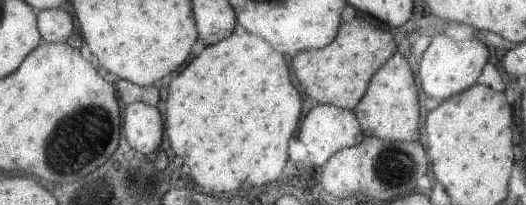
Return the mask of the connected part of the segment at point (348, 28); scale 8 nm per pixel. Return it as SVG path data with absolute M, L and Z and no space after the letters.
M353 18L341 23L335 38L327 46L295 54L291 60L291 68L301 88L310 99L317 103L353 110L365 94L371 76L395 52L397 52L396 45L389 32L375 28L361 18Z

